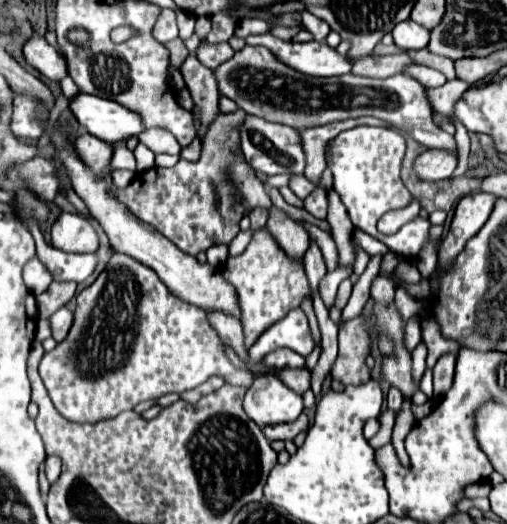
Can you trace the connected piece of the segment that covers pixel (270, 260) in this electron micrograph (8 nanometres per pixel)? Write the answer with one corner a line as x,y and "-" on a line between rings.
261,228
253,234
243,254
227,260
227,264
223,266
223,276
237,288
247,348
255,344
255,338
259,338
259,334
263,334
263,330
267,330
271,322
279,322
279,318
283,318
289,310
299,308
303,300
313,298
305,276
303,260
291,258
277,244
277,240
269,234
267,228

